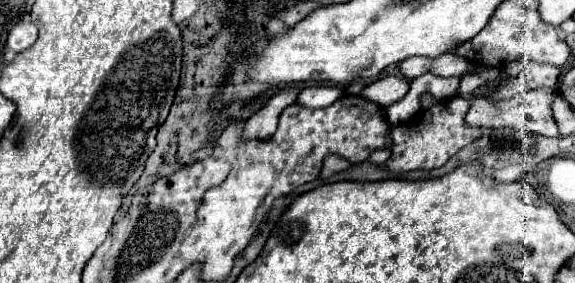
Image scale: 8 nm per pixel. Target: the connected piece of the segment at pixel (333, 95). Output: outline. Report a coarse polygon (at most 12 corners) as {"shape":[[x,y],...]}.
{"shape":[[337,86],[305,88],[297,104],[325,108],[345,92]]}

